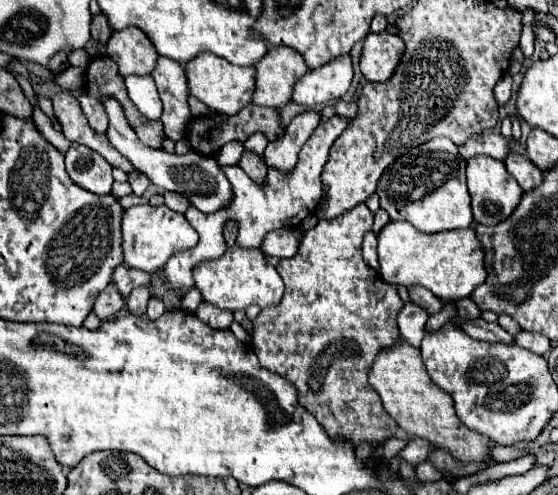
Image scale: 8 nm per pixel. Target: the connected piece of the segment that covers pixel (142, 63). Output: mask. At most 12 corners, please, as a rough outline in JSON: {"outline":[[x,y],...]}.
{"outline":[[133,26],[113,32],[107,54],[121,76],[149,76],[159,58]]}

